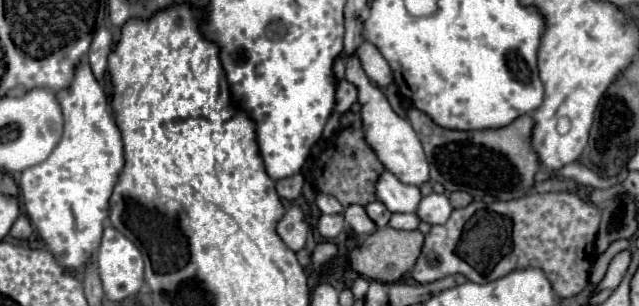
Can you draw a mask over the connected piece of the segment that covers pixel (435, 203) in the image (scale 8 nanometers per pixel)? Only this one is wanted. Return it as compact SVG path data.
M431 193L431 195L421 199L415 215L421 221L429 223L429 225L443 225L449 219L451 211L453 211L453 207L451 207L451 203L449 203L449 199L445 195Z

